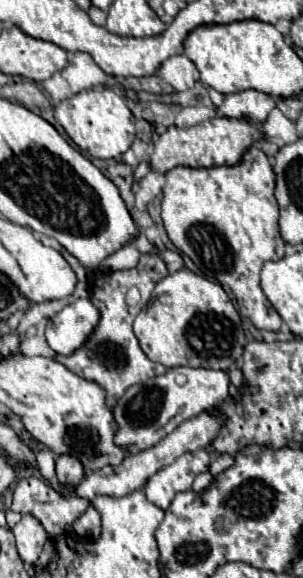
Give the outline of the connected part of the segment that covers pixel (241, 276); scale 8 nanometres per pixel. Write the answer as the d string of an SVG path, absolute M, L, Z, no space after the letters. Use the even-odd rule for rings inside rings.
M253 146L237 166L177 166L169 170L163 188L161 218L169 240L187 254L209 280L225 286L241 316L249 318L259 330L281 328L283 320L259 284L263 262L281 260L287 248L277 224L275 172L259 148Z

